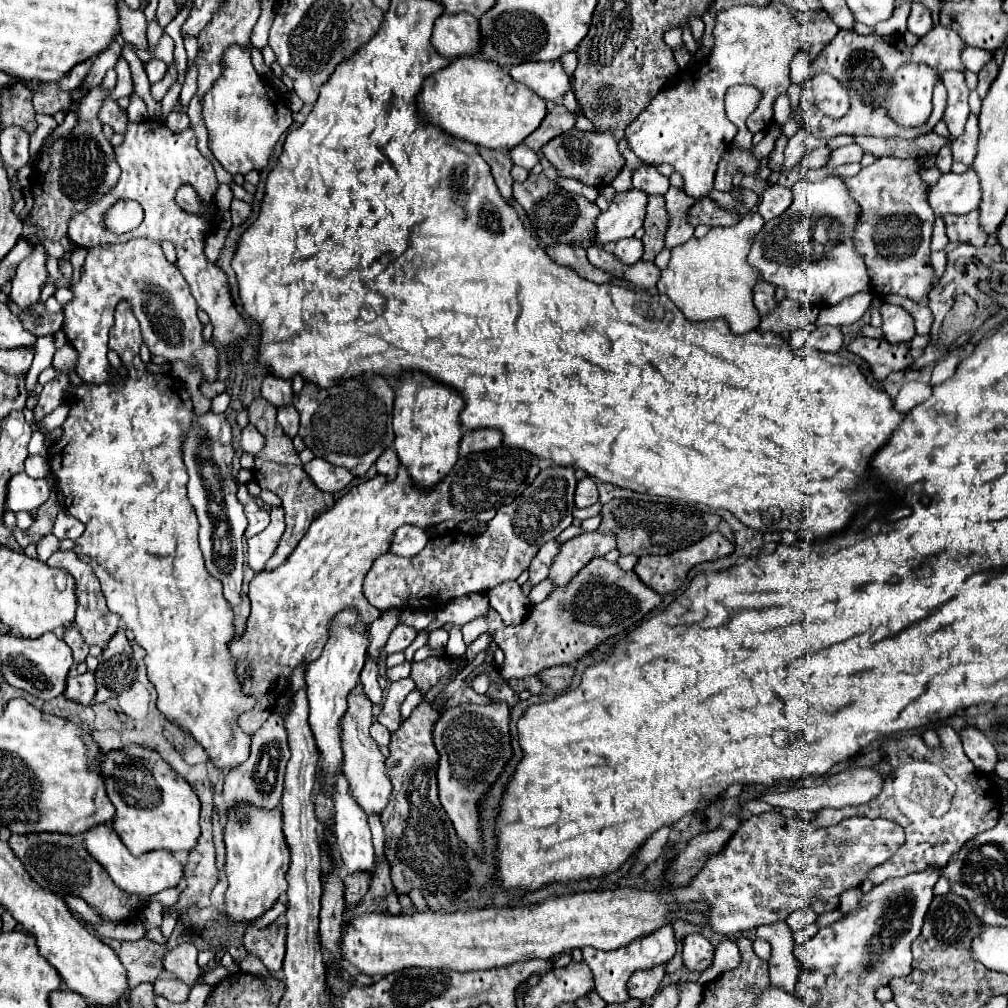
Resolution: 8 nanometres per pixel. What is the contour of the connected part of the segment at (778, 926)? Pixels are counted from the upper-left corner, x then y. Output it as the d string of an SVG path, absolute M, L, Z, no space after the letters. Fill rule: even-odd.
M775 922L771 926L759 926L757 938L771 944L771 958L769 958L769 976L775 988L785 990L799 998L797 992L797 978L799 978L799 964L793 954L793 932L787 928L785 922Z

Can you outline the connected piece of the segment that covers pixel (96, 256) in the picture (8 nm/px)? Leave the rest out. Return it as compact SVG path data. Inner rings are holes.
M131 238L125 244L89 248L81 278L79 282L73 282L69 290L73 292L73 298L63 308L63 332L79 352L75 372L83 382L107 384L111 380L107 334L109 326L113 324L113 310L119 300L127 300L131 304L133 314L141 324L143 342L153 356L165 356L169 362L183 360L187 364L199 364L203 368L205 380L213 382L217 378L217 350L211 344L205 344L201 336L203 324L197 318L197 302L179 268L165 258L159 242Z

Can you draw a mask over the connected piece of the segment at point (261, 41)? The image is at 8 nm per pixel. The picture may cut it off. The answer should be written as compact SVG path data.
M263 2L259 22L255 24L255 28L253 28L253 32L251 32L251 42L253 42L253 46L255 46L259 52L269 44L269 30L271 30L273 18L275 18L273 2Z

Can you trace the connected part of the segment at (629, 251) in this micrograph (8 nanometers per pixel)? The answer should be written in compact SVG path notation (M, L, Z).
M623 238L617 242L607 242L607 244L603 244L603 248L607 252L615 254L625 264L635 264L643 256L643 242L637 238Z

